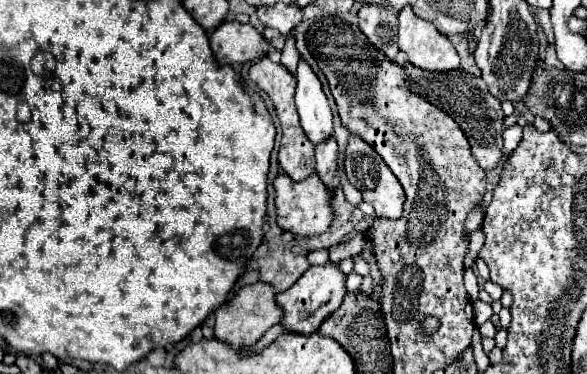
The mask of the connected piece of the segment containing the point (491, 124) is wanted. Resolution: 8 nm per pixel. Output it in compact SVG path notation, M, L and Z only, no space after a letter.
M408 61L402 63L402 67L404 67L404 73L406 73L406 89L412 91L414 95L424 97L426 101L440 107L442 111L446 111L466 133L468 143L472 147L472 155L476 157L480 167L484 171L496 169L500 159L502 159L502 121L504 121L504 113L502 113L500 101L494 99L488 93L486 83L480 77L464 73L462 69L442 71L442 73L438 73L438 71L420 73L420 69L414 67Z

